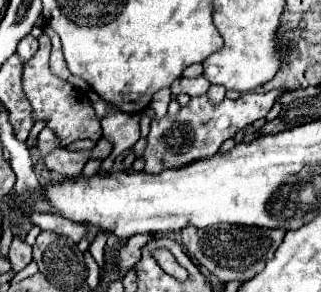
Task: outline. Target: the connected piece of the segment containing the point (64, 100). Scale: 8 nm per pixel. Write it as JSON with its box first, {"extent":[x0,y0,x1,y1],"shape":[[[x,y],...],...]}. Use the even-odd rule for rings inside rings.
{"extent":[23,34,101,159],"shape":[[[41,34],[38,37],[38,42],[37,53],[23,65],[23,93],[33,107],[33,119],[43,121],[45,127],[53,129],[53,133],[57,135],[55,143],[37,145],[41,159],[45,159],[49,151],[53,151],[57,147],[65,147],[77,139],[99,141],[101,139],[101,123],[93,111],[89,97],[85,93],[81,93],[77,87],[73,87],[69,81],[63,81],[49,71],[50,38],[46,34]]]}

